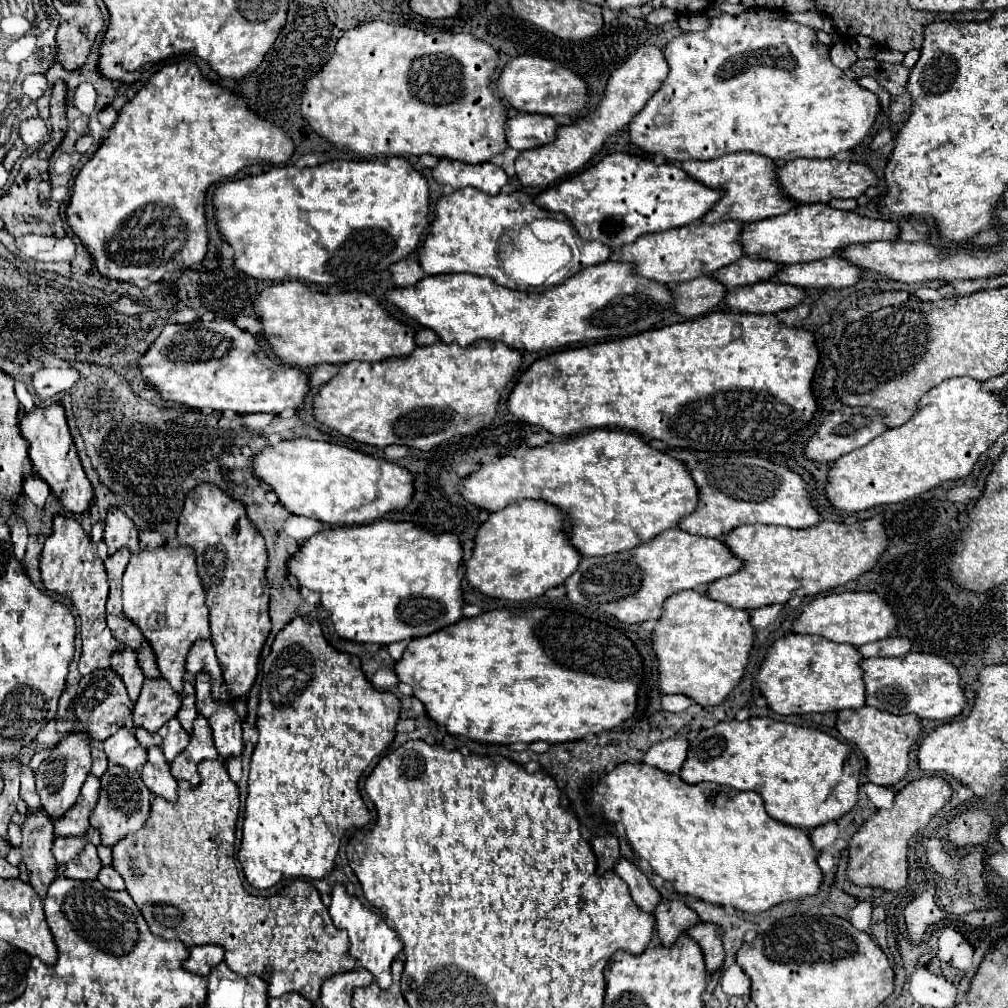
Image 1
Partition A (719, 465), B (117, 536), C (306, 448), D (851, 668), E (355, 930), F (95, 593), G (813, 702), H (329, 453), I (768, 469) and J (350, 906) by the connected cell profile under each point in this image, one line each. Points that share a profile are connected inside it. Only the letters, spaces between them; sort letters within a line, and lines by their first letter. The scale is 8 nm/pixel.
A I
B
C H
D G
E J
F

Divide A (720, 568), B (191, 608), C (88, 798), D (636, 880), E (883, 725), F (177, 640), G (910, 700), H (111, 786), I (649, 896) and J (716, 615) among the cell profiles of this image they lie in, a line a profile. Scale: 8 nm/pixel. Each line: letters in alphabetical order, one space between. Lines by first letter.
A
B F
C
D I
E
G
H
J

